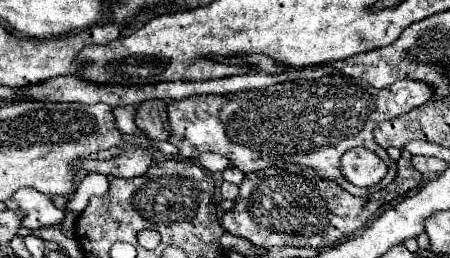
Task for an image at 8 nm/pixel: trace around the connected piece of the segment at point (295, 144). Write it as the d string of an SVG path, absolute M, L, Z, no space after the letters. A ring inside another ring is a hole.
M326 75L316 81L310 81L310 79L284 81L268 89L252 89L252 91L240 91L240 93L228 93L228 95L194 95L194 97L180 99L180 101L168 101L168 121L172 127L172 137L168 141L174 143L180 149L180 155L186 159L196 159L204 151L220 153L226 159L230 159L230 163L242 173L254 173L258 169L268 169L282 161L300 163L300 165L314 169L320 177L336 181L342 189L346 189L352 195L366 195L366 193L384 189L386 185L394 181L394 175L396 175L396 163L388 157L386 149L374 143L372 129L380 121L394 119L426 103L430 97L432 97L432 87L420 81L402 79L402 81L396 81L388 89L372 89L372 85L368 85L366 81L356 81L356 79L342 77L342 75ZM352 147L366 147L378 153L380 159L388 165L388 173L378 185L370 189L360 189L360 187L350 185L342 177L340 157Z

